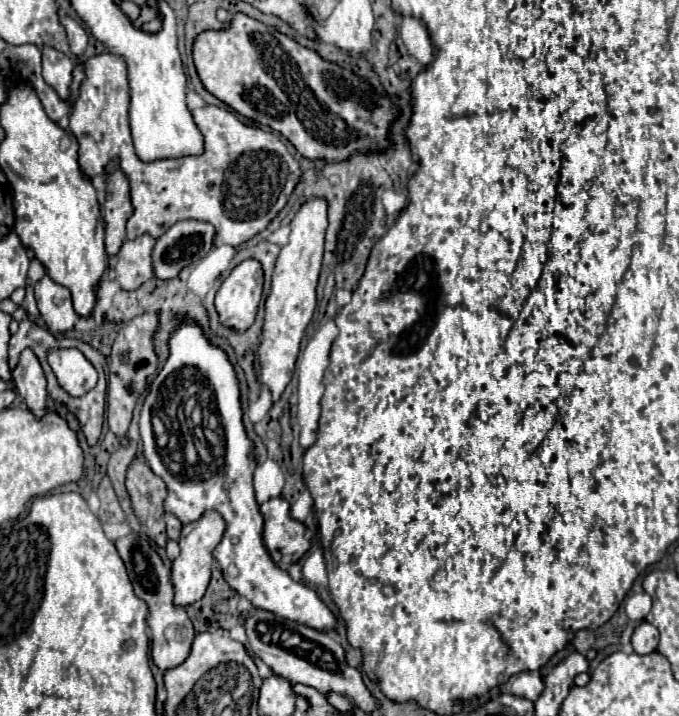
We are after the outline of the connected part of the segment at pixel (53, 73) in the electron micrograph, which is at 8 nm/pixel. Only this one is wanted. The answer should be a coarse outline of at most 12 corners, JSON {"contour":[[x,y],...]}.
{"contour":[[40,47],[42,77],[70,101],[74,61],[54,47]]}

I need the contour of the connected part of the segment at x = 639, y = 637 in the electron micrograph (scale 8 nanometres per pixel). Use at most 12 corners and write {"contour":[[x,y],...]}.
{"contour":[[642,621],[632,633],[636,653],[658,647],[658,629]]}

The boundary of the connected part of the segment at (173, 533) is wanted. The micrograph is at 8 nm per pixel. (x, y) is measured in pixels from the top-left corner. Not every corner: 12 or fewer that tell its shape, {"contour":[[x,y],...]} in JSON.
{"contour":[[166,513],[168,539],[178,541],[180,519],[172,513]]}

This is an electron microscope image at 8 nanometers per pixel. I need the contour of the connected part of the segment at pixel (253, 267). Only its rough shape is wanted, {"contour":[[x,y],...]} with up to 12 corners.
{"contour":[[238,263],[216,293],[220,321],[246,331],[256,319],[264,273]]}

